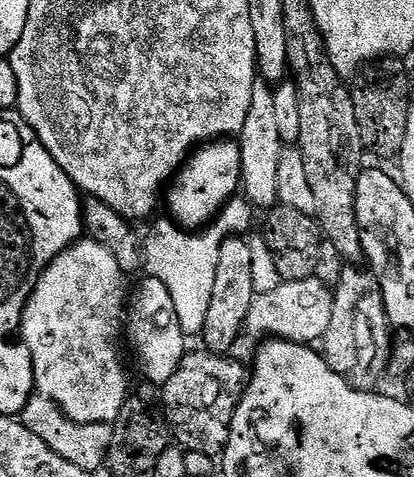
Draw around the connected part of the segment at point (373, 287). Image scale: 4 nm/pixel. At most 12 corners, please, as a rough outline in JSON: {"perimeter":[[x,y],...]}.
{"perimeter":[[349,264],[334,289],[321,346],[360,388],[372,382],[373,328],[359,304],[382,291],[378,275]]}

